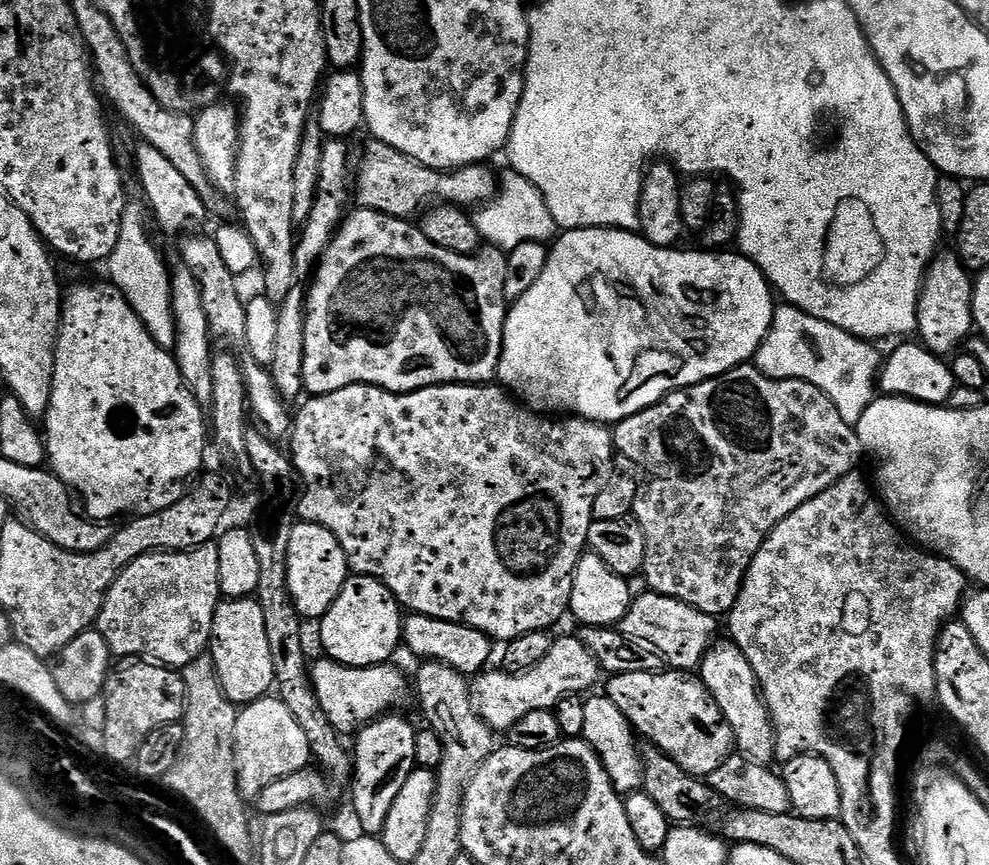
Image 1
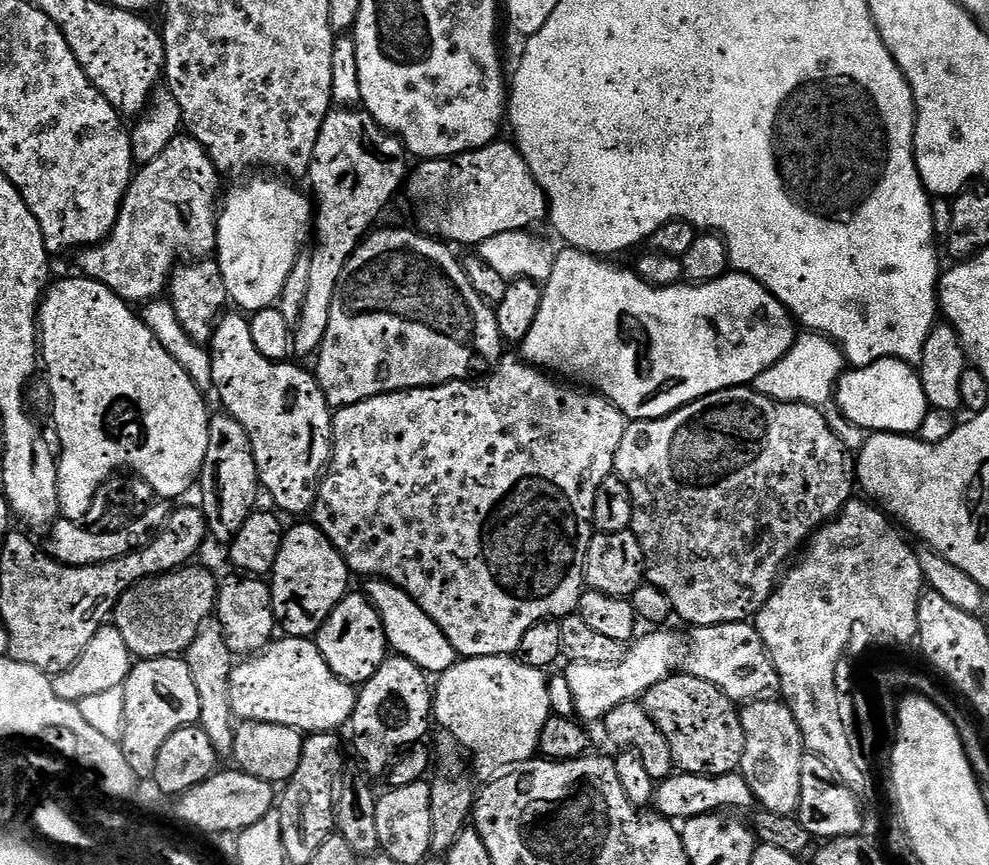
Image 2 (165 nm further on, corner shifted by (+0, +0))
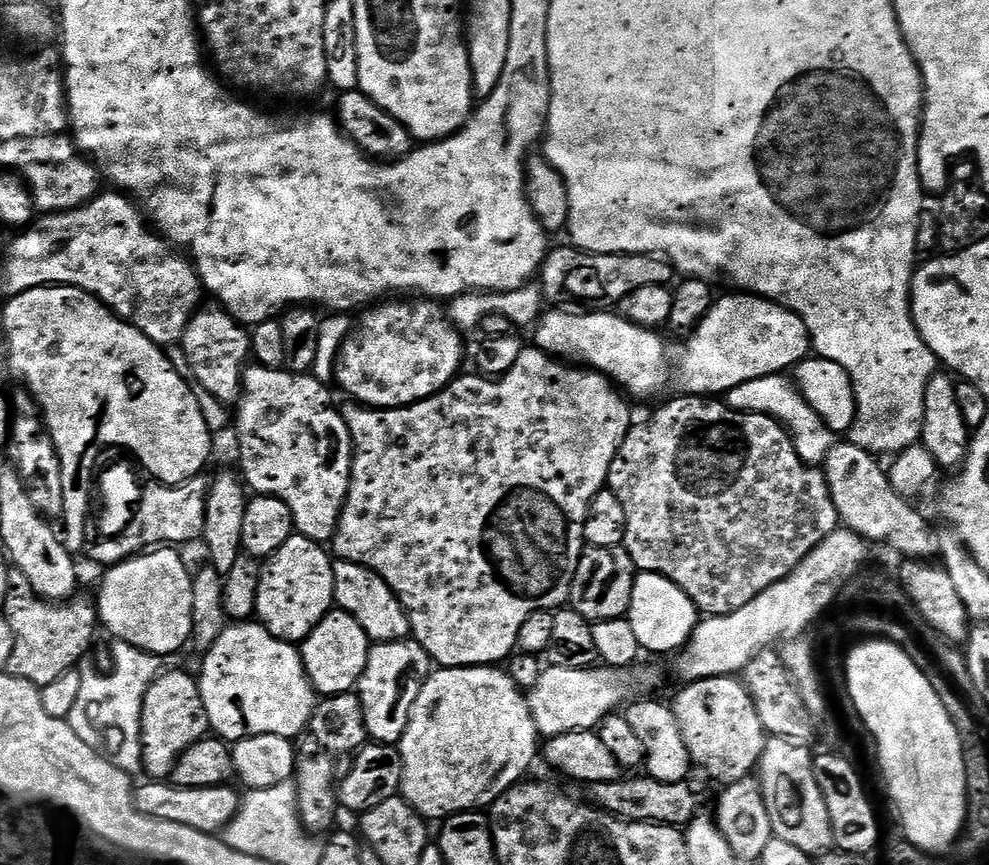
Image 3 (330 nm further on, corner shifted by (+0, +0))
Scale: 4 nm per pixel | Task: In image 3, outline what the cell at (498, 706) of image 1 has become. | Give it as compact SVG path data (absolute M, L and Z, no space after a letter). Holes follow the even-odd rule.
M481 666L478 668L441 668L437 667L428 677L428 681L422 686L422 694L414 701L414 710L410 710L410 722L402 734L399 742L400 757L402 758L402 782L399 795L417 812L425 821L443 821L446 814L453 812L470 812L484 810L496 801L496 797L507 792L514 784L521 783L525 779L524 771L532 764L532 759L538 756L538 733L534 718L531 716L528 697L517 686L500 666Z

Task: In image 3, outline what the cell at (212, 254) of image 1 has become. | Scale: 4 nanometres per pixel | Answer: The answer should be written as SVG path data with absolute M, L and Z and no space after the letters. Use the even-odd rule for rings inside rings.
M253 363L244 370L244 383L240 393L240 399L234 408L234 432L236 428L236 440L240 443L240 468L239 475L243 483L255 495L273 496L286 506L290 506L292 515L292 527L297 533L306 538L310 538L316 544L327 545L336 537L336 527L342 514L342 506L346 502L346 494L350 490L350 474L352 473L352 439L350 430L344 421L343 411L339 407L332 405L332 396L328 393L328 388L320 380L315 380L315 375L303 372L290 372L284 368L265 368L262 364Z

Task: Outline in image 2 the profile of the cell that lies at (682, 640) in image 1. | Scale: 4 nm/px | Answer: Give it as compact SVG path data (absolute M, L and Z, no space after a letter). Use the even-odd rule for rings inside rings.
M730 622L692 628L687 643L687 675L702 678L715 688L721 688L733 704L743 706L754 700L775 697L780 692L780 679L774 670L774 662L758 634L755 623Z

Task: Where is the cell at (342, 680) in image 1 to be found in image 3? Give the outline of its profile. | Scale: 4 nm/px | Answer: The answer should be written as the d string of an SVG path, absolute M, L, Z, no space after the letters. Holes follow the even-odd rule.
M232 622L225 627L224 633L218 638L218 642L214 642L214 646L210 646L203 653L204 661L200 664L200 672L198 671L198 683L200 685L200 693L202 694L202 706L206 706L206 718L208 719L208 727L219 739L225 742L235 742L245 740L247 736L257 736L258 734L278 734L282 738L292 740L297 734L304 731L308 727L310 718L314 714L318 703L318 693L313 688L310 678L306 674L304 660L300 657L300 649L295 643L279 640L274 638L274 634L270 634L264 625L259 622Z

